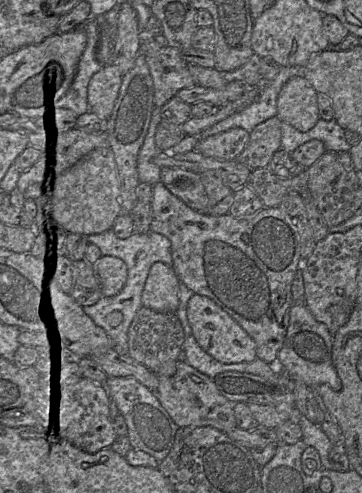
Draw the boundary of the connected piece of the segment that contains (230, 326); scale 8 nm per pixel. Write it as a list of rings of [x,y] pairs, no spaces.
[[[199,294],[191,296],[187,303],[187,320],[198,345],[219,362],[252,362],[257,358],[254,340],[212,299]]]

